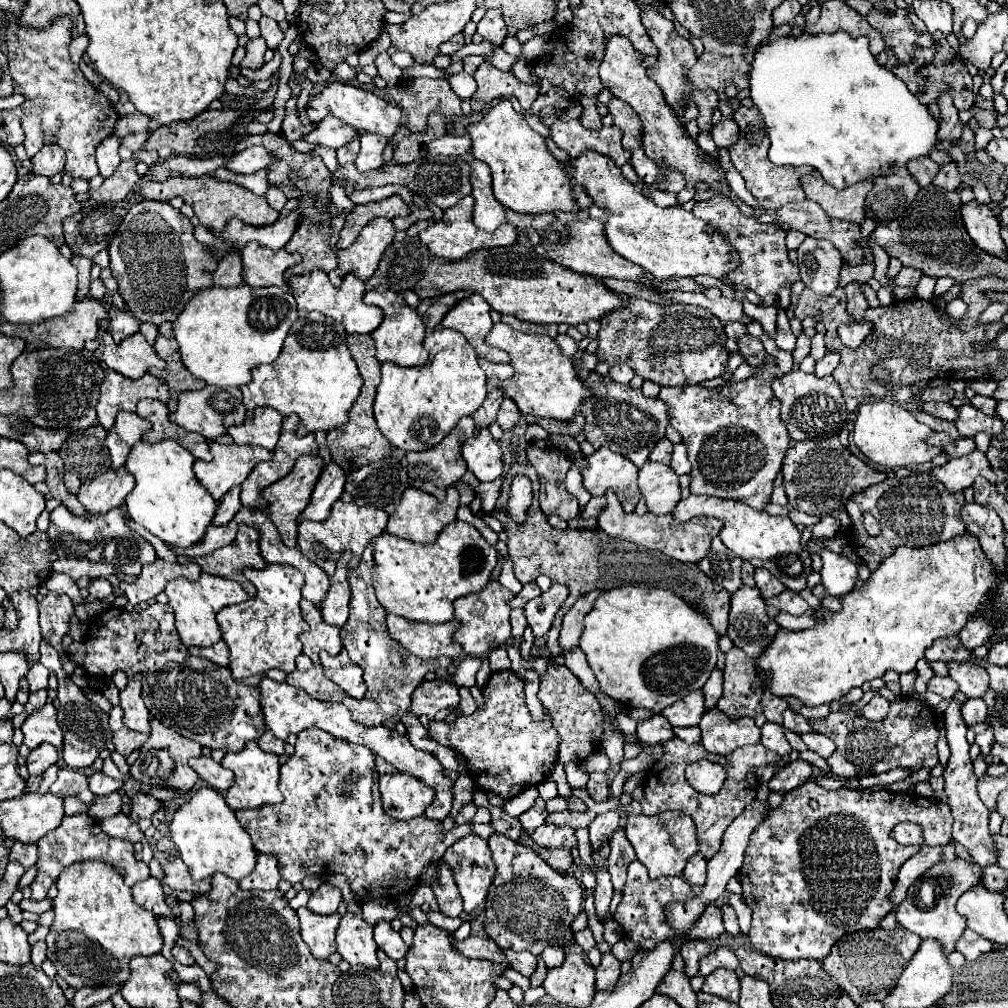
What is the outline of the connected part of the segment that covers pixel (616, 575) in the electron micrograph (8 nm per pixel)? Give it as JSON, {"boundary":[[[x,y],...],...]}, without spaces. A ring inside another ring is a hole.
{"boundary":[[[516,463],[506,479],[502,481],[500,497],[494,509],[494,517],[502,523],[506,535],[508,535],[508,553],[514,561],[514,573],[520,583],[532,583],[536,581],[538,575],[548,575],[554,583],[564,583],[570,589],[570,595],[562,603],[548,635],[546,635],[546,649],[552,653],[548,663],[556,663],[556,657],[562,655],[562,647],[558,643],[560,637],[560,627],[562,627],[562,617],[564,613],[574,605],[576,599],[586,595],[588,591],[594,589],[614,589],[622,585],[648,585],[648,587],[662,587],[674,591],[680,599],[688,601],[696,611],[704,613],[712,627],[716,629],[718,635],[726,635],[728,629],[728,613],[730,613],[730,593],[724,591],[718,583],[708,579],[696,565],[688,565],[682,561],[674,561],[658,551],[648,551],[648,549],[638,549],[632,543],[620,541],[620,539],[610,539],[604,531],[600,529],[586,529],[586,531],[560,531],[550,527],[546,515],[540,511],[538,505],[538,477],[532,465],[522,465]],[[516,475],[526,475],[532,481],[532,505],[526,511],[526,521],[516,523],[508,515],[508,495],[510,495],[510,485]]]}

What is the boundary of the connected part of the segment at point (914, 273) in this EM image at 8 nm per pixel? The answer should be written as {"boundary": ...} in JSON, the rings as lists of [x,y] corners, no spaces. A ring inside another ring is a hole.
{"boundary":[[[904,267],[898,277],[894,277],[894,285],[898,287],[916,287],[918,279],[922,277],[922,273],[918,269],[910,269],[910,267]]]}

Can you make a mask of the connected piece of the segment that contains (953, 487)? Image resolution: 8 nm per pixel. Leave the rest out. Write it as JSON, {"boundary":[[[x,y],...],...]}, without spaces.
{"boundary":[[[972,451],[964,457],[950,459],[942,467],[932,467],[930,475],[936,481],[940,481],[946,487],[946,491],[950,491],[950,493],[964,491],[966,487],[972,485],[972,481],[978,475],[986,477],[990,483],[996,481],[996,475],[992,475],[992,469],[988,467],[988,459],[982,451]]]}

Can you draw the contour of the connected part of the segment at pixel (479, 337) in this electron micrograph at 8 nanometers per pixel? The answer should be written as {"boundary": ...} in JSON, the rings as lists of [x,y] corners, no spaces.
{"boundary":[[[478,293],[456,303],[456,307],[452,307],[442,319],[442,327],[462,333],[468,339],[468,343],[476,349],[478,357],[484,357],[492,363],[510,363],[506,351],[494,349],[486,343],[486,335],[492,329],[492,319],[488,303]]]}

